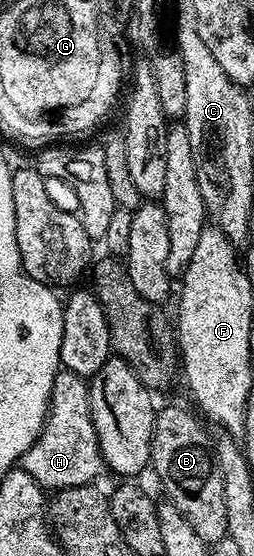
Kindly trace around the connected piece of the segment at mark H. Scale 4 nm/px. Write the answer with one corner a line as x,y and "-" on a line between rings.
64,367
55,375
45,425
33,446
21,456
19,468
27,471
27,475
46,491
92,485
101,472
106,472
99,439
95,435
95,423
91,419
89,381
86,378

